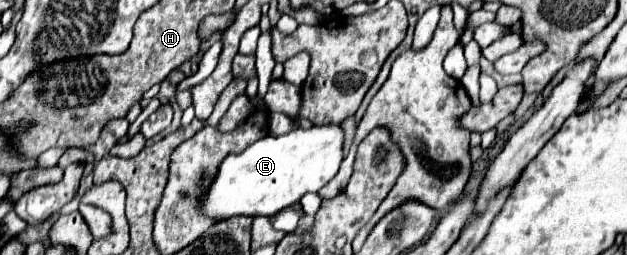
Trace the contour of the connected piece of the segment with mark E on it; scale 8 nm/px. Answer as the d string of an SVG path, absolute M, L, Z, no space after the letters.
M312 125L310 129L296 127L284 135L268 135L256 143L252 143L240 155L228 155L220 165L220 171L208 191L208 195L200 203L200 211L204 215L212 215L216 219L228 219L234 215L274 215L284 207L290 207L302 199L306 193L320 191L336 173L344 159L344 131L342 125Z

